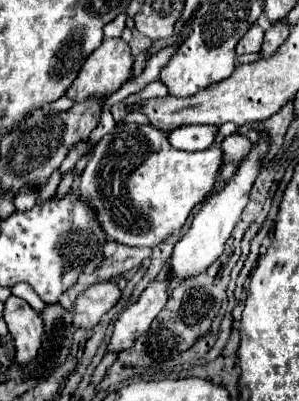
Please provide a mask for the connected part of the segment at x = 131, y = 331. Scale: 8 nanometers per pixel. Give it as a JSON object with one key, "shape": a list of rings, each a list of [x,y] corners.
{"shape":[[[166,274],[150,282],[150,286],[142,292],[138,302],[126,308],[114,322],[114,332],[112,332],[112,338],[108,340],[106,352],[122,352],[132,348],[138,336],[148,330],[156,314],[166,304],[168,290],[170,290],[170,278]]]}

